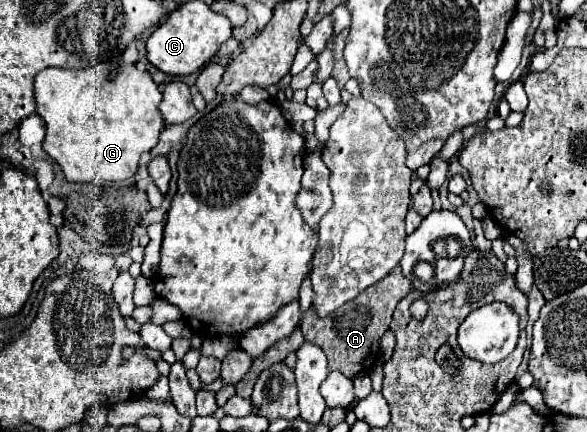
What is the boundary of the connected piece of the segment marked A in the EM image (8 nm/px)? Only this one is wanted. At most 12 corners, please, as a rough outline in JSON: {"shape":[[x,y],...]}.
{"shape":[[400,267],[326,317],[302,315],[306,341],[354,379],[378,355],[412,285]]}

